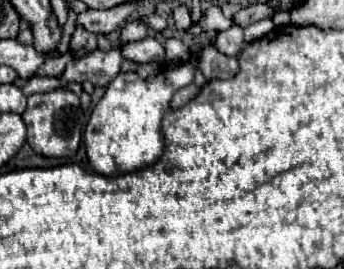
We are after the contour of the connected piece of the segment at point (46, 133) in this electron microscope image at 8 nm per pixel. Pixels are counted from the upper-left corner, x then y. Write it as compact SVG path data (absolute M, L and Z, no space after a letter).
M54 89L48 93L34 93L28 97L28 107L22 113L22 121L28 131L30 147L44 157L66 157L78 151L82 139L82 125L86 117L80 109L80 99L70 89Z

